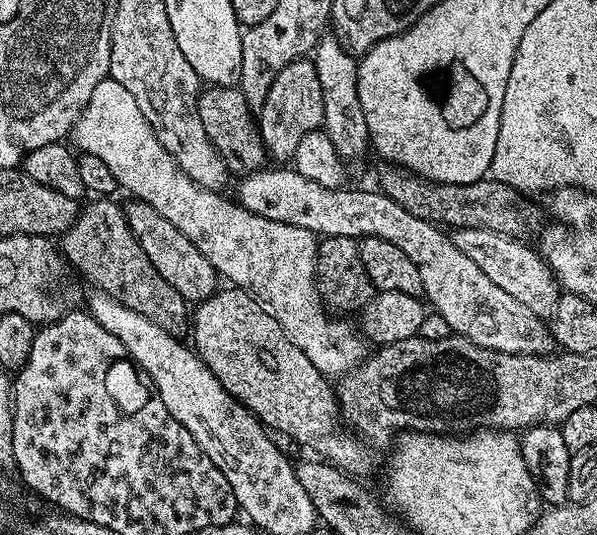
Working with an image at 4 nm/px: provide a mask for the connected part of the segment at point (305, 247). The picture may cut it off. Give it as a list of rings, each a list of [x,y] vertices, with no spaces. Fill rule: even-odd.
[[[109,76],[102,80],[102,84],[98,84],[98,88],[94,88],[94,96],[90,96],[85,110],[73,126],[73,138],[78,146],[76,148],[81,153],[96,156],[106,164],[122,190],[128,190],[132,194],[130,196],[137,201],[150,204],[154,212],[162,212],[162,216],[166,216],[166,220],[170,220],[170,224],[174,224],[174,228],[178,228],[178,232],[182,232],[182,236],[186,236],[186,240],[190,240],[190,244],[194,244],[194,248],[198,248],[198,252],[202,252],[202,256],[210,260],[210,264],[221,279],[229,278],[232,281],[229,283],[235,289],[251,294],[263,306],[265,312],[274,316],[274,320],[278,320],[282,332],[290,336],[290,344],[306,352],[306,360],[310,360],[310,364],[314,364],[318,372],[322,372],[329,379],[336,380],[340,375],[355,370],[364,361],[370,346],[363,333],[357,327],[355,330],[350,323],[343,322],[340,319],[343,317],[329,313],[320,300],[316,273],[317,235],[294,224],[266,220],[247,210],[245,206],[240,205],[239,201],[231,197],[223,198],[225,196],[223,193],[194,184],[194,180],[190,180],[190,176],[186,176],[186,172],[178,168],[174,156],[170,156],[170,152],[162,148],[154,128],[146,120],[146,116],[143,116],[134,101],[134,96],[130,96],[130,92],[126,92],[126,88],[118,84],[118,80]]]

